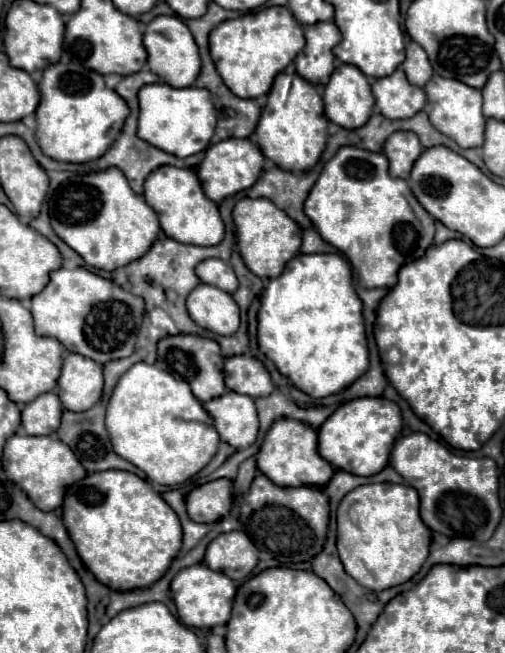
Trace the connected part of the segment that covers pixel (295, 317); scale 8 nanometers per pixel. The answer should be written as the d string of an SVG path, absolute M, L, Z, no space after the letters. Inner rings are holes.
M299 253L299 255L295 255L295 257L287 263L285 271L283 271L277 279L271 279L271 281L269 281L269 285L267 285L265 291L263 291L261 309L259 309L259 315L257 315L257 317L259 317L259 347L261 347L261 351L267 355L267 359L271 359L271 361L277 365L279 373L285 375L285 377L287 377L297 389L301 389L303 393L307 393L307 395L311 395L311 397L315 397L315 399L327 397L327 395L333 395L333 393L339 393L341 389L349 387L355 379L359 379L359 377L367 371L367 367L369 367L369 351L367 351L367 337L365 337L365 327L363 327L361 309L363 309L363 303L361 303L361 299L357 297L357 293L355 293L355 289L353 289L353 283L351 283L351 267L349 267L349 263L347 263L341 255L337 255L337 253L313 253L313 255L303 255L303 253Z

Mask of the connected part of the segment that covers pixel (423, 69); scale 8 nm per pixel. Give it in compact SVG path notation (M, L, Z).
M409 41L405 45L405 51L407 51L407 59L403 61L401 67L407 73L409 83L415 83L415 87L425 87L427 79L431 79L431 75L433 75L433 69L431 69L431 63L427 59L427 53L415 41Z

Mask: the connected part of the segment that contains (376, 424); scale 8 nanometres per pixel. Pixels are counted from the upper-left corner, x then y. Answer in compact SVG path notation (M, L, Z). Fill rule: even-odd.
M359 397L343 403L321 427L319 427L319 455L327 459L335 469L351 475L369 477L379 473L387 461L395 437L401 431L401 411L397 403L385 397Z

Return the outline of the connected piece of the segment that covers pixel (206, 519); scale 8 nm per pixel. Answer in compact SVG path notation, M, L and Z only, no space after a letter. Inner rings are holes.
M215 479L195 487L187 495L187 513L197 523L213 523L231 509L231 481Z

